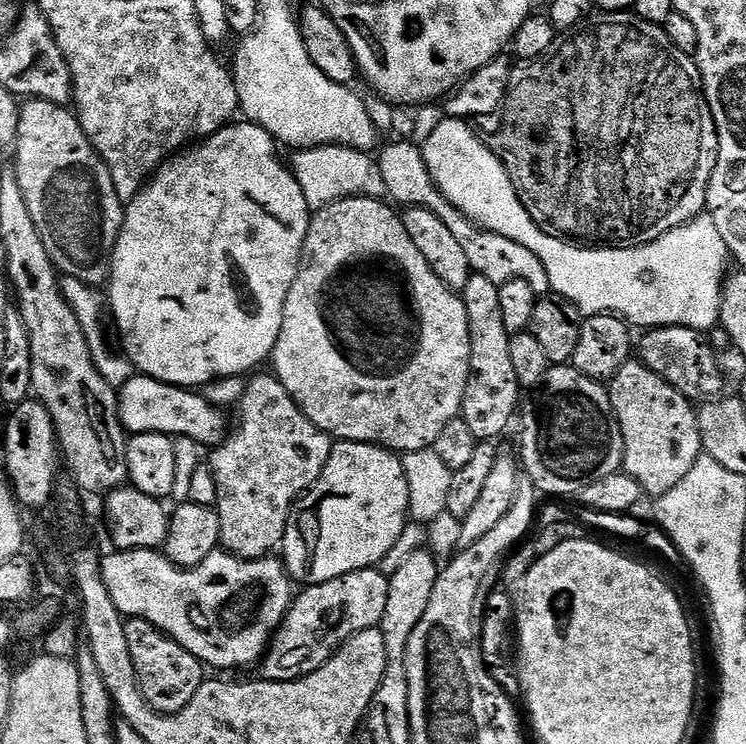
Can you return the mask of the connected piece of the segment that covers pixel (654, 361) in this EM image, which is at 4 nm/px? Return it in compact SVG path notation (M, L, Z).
M675 324L669 328L654 328L643 333L638 340L639 359L658 378L670 382L674 390L693 402L715 400L725 391L724 372L720 369L720 360L716 352L707 344L705 337L699 332L683 328Z

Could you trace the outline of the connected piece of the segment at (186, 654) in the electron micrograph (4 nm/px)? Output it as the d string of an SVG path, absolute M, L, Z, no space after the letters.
M129 619L124 629L126 638L123 643L128 647L132 668L140 679L138 687L145 702L155 712L163 712L166 716L185 708L190 698L194 698L194 694L198 694L204 685L206 666L197 656L190 654L190 650L186 650L166 633L158 631L150 622Z

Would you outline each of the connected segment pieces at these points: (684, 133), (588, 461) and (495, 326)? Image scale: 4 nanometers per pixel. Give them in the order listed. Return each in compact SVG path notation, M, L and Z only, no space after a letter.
M628 10L623 12L604 12L600 14L600 17L598 16L599 15L581 24L579 28L574 28L570 32L563 33L563 35L552 43L550 50L545 56L541 56L538 60L524 62L519 66L513 67L512 73L510 74L510 86L508 87L506 98L504 99L504 107L501 108L498 113L500 129L497 130L496 137L490 140L490 147L492 151L496 153L499 160L503 162L504 168L510 174L512 184L516 187L516 193L520 195L522 206L528 211L530 218L534 218L536 225L546 234L550 234L559 240L575 242L581 246L635 246L637 244L652 244L658 237L664 236L675 228L681 228L682 225L687 224L688 221L694 219L695 216L701 215L702 209L707 205L708 183L714 174L714 166L718 158L718 150L720 149L718 130L716 129L714 118L710 114L708 100L704 97L704 83L700 80L700 71L698 70L695 59L676 49L674 42L672 42L664 32L663 27L644 21L638 15Z
M571 363L553 364L531 396L532 401L523 405L518 420L518 460L523 475L532 479L529 480L531 487L537 493L575 497L586 486L623 469L622 430L607 387L601 381L586 378Z
M475 274L462 293L472 345L468 385L464 391L460 416L470 426L470 432L477 442L499 441L499 436L511 424L513 427L518 409L522 404L522 399L520 400L522 389L518 382L518 373L514 371L514 358L510 358L512 336L506 330L506 322L502 322L502 305L498 303L499 293L499 284L490 282L490 278Z

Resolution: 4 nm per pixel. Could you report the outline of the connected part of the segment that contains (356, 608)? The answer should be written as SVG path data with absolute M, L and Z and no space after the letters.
M373 566L342 574L330 582L307 585L304 593L289 603L280 629L258 665L259 675L266 680L296 680L318 670L321 661L351 636L379 625L382 614L386 614L386 598L390 594L388 581L389 577Z

